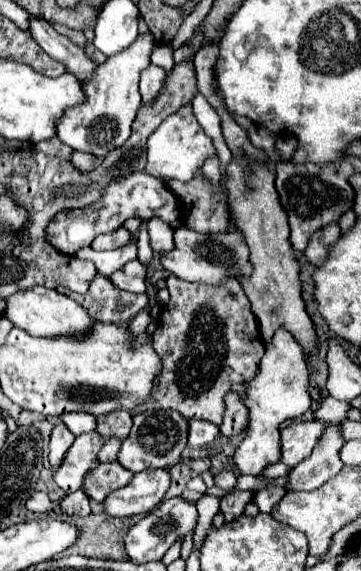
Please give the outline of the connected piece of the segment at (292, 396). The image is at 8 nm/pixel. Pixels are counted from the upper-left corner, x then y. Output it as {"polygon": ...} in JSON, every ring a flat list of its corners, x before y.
{"polygon":[[278,328,272,336,272,340,264,342,266,352,260,360,258,374,248,382,250,390,244,400,244,404,250,410,250,424,248,424,248,436,242,440,242,444,234,452,234,464,238,466,240,474,250,476,262,476,262,470,270,464,280,462,280,430,278,424,284,418,294,418,298,414,296,406,310,406,310,394,308,394,308,364,306,354,298,340,284,328]]}

